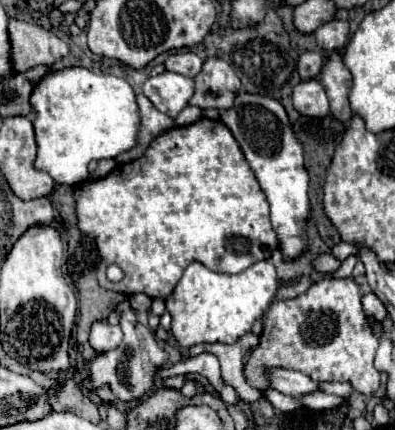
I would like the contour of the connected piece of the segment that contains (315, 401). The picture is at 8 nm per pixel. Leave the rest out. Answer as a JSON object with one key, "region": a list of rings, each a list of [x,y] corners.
{"region":[[[311,393],[311,395],[303,395],[299,397],[301,403],[313,411],[325,411],[325,409],[335,409],[339,405],[343,405],[347,399],[345,397],[337,397],[337,395],[329,395],[329,393]]]}

